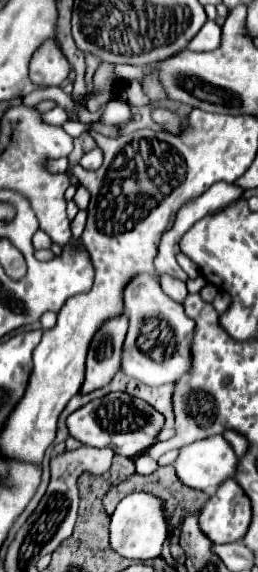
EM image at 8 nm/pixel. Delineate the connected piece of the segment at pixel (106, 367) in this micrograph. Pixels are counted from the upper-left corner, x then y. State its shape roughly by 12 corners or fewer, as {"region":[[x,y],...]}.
{"region":[[127,312],[95,332],[81,394],[103,388],[121,368]]}

